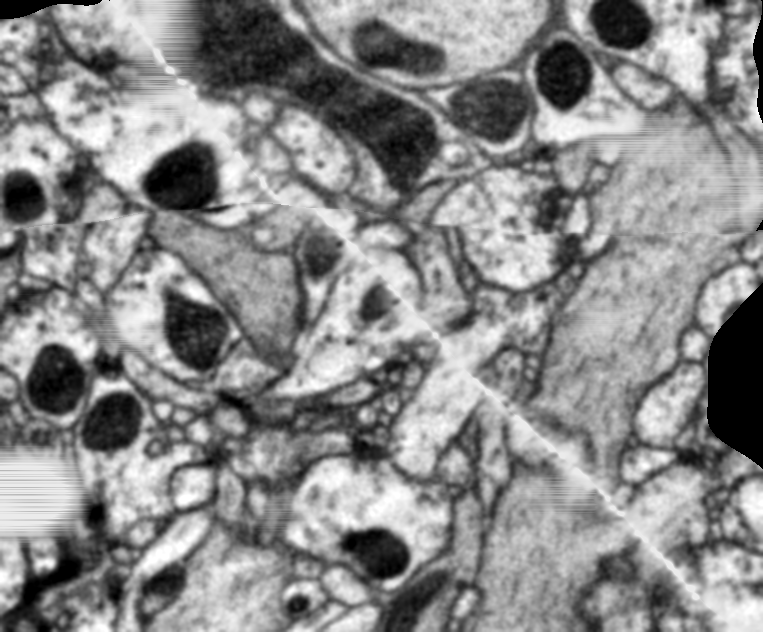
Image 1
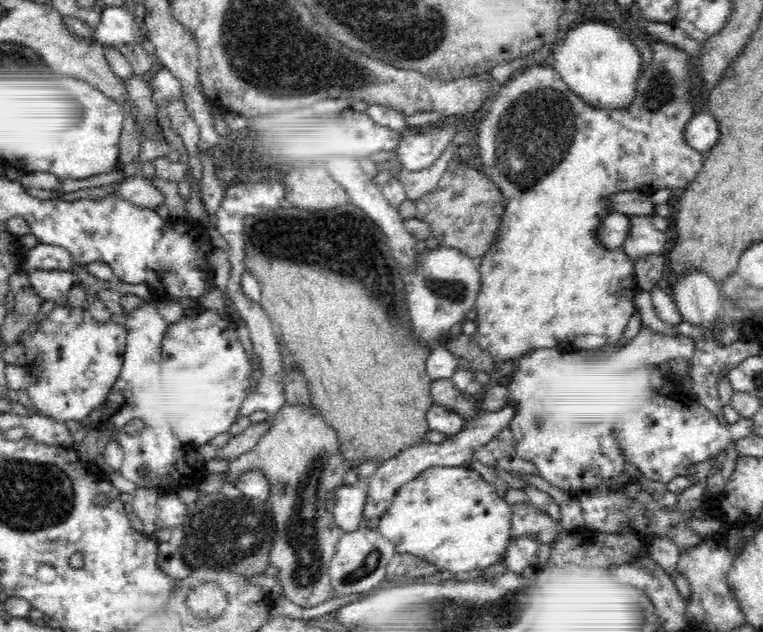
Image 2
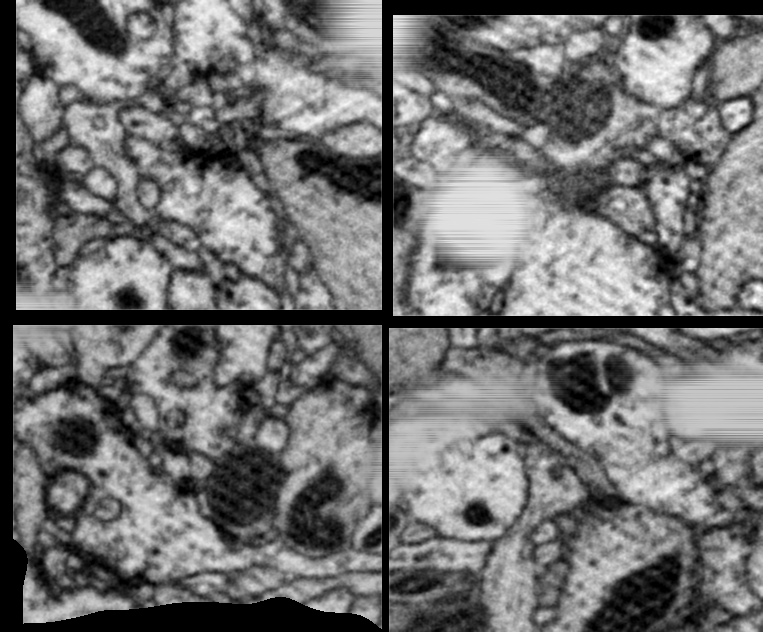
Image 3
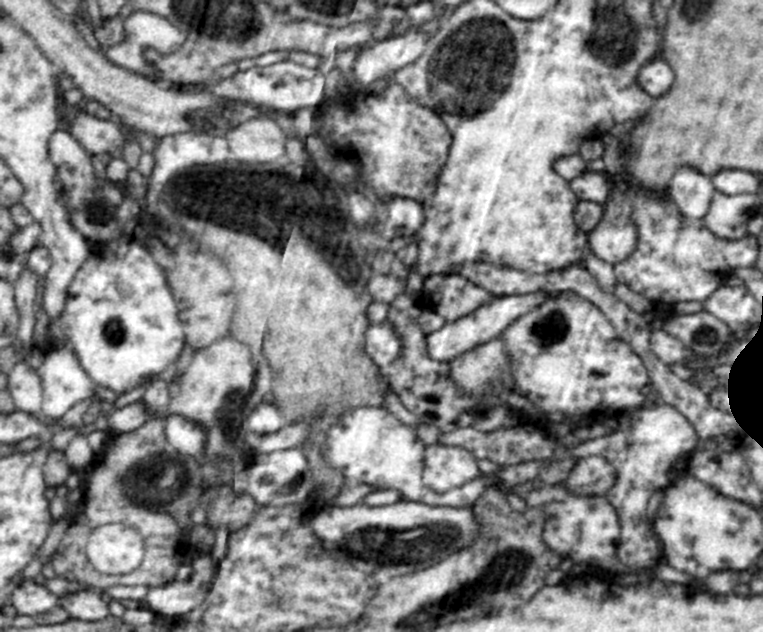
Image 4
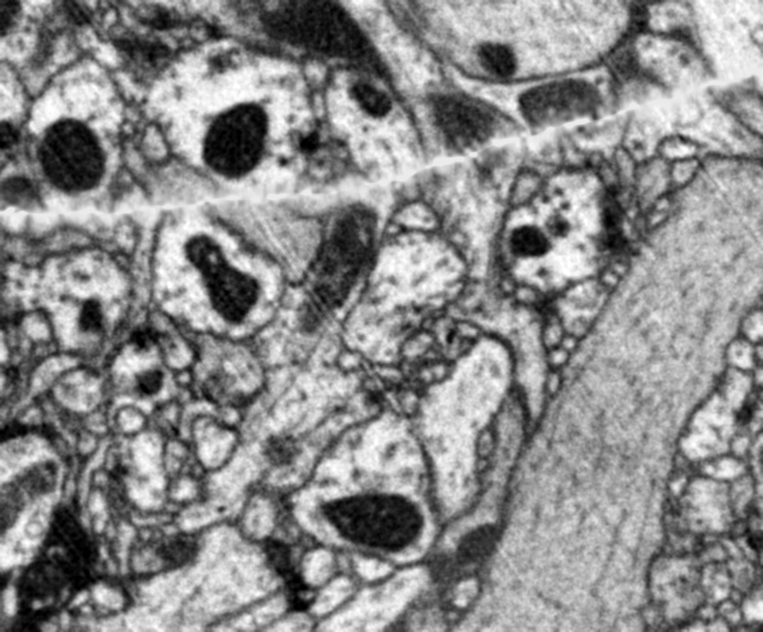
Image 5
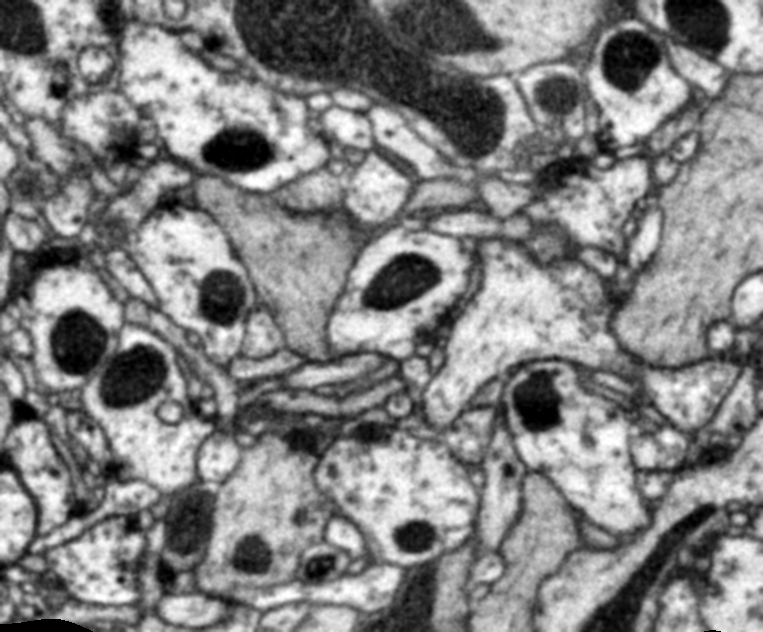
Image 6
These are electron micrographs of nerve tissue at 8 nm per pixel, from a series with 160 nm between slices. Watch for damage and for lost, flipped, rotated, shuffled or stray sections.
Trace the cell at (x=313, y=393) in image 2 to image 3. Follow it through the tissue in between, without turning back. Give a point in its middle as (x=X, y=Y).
(x=358, y=217)

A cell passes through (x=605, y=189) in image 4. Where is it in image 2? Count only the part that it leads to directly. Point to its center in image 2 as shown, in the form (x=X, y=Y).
(x=643, y=239)

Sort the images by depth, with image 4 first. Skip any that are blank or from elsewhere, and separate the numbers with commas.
4, 2, 3, 6, 1, 5

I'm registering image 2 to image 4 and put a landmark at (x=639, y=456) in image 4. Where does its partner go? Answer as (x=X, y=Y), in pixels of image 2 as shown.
(x=718, y=511)

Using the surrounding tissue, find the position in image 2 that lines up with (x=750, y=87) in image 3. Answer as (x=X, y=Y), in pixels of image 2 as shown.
(x=704, y=109)

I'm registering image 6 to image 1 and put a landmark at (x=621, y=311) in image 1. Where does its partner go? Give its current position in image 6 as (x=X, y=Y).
(x=658, y=310)

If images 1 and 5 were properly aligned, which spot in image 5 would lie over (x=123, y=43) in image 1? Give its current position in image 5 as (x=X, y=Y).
(x=179, y=8)

